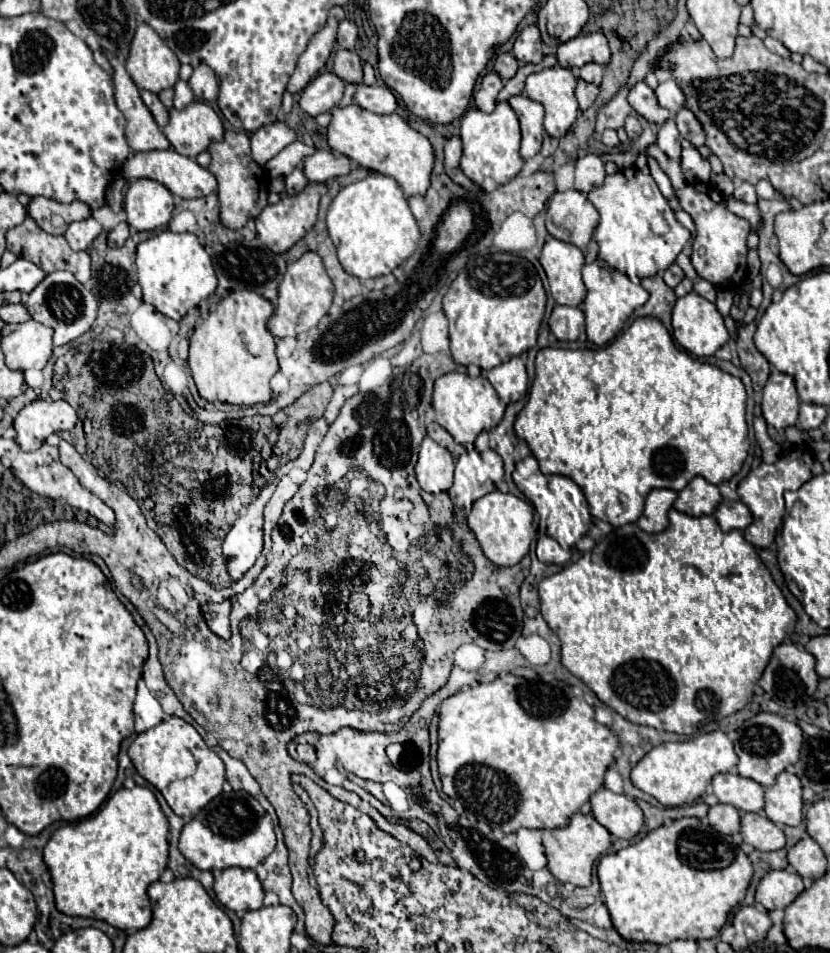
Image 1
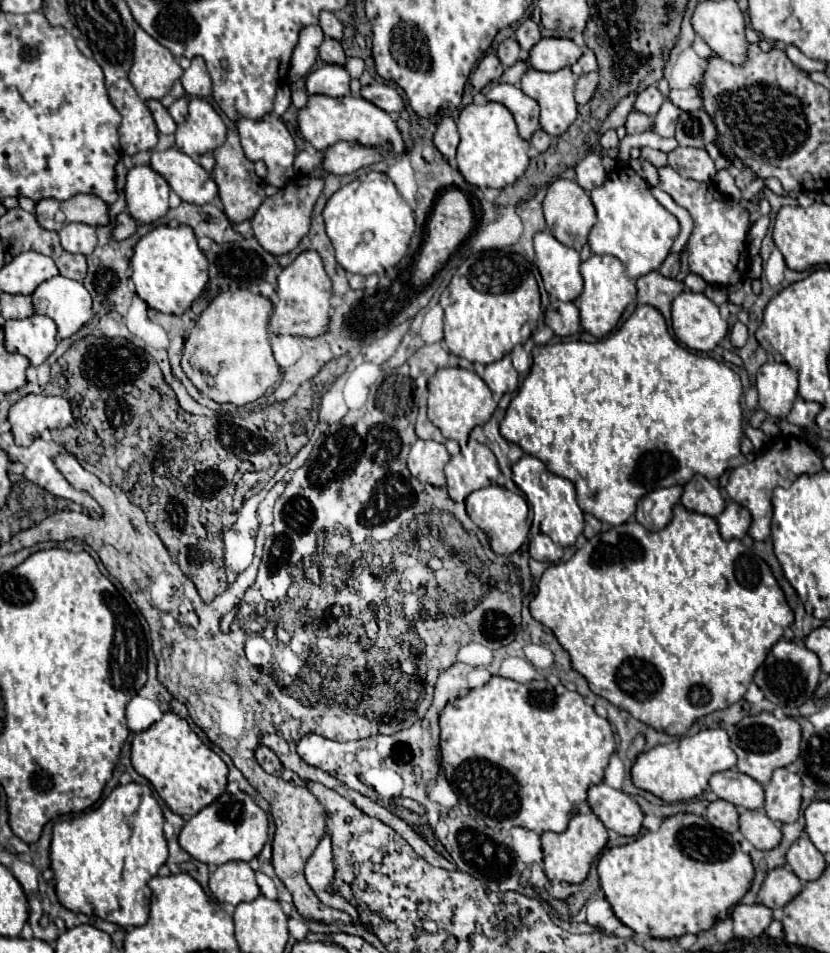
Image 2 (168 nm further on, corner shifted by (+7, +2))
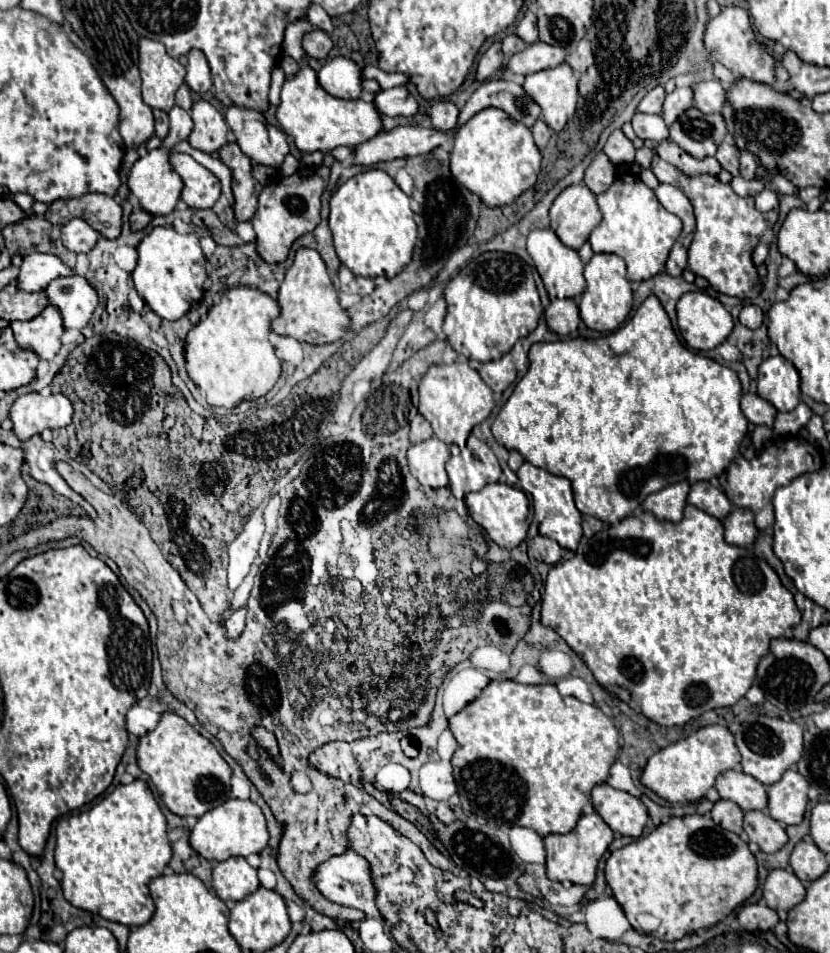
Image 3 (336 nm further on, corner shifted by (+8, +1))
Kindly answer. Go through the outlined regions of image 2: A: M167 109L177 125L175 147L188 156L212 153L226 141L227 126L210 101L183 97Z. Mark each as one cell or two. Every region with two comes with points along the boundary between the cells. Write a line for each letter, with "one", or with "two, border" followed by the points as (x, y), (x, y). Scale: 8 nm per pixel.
A: two, border (188, 98), (186, 117), (176, 124)

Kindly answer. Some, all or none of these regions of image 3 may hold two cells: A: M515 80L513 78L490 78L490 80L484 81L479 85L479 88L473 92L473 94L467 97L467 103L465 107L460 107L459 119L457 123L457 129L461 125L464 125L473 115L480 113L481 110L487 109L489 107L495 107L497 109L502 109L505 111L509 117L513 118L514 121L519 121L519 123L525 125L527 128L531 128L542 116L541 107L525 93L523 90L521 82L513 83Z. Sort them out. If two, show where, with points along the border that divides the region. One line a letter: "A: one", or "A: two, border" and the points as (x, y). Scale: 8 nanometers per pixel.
A: one

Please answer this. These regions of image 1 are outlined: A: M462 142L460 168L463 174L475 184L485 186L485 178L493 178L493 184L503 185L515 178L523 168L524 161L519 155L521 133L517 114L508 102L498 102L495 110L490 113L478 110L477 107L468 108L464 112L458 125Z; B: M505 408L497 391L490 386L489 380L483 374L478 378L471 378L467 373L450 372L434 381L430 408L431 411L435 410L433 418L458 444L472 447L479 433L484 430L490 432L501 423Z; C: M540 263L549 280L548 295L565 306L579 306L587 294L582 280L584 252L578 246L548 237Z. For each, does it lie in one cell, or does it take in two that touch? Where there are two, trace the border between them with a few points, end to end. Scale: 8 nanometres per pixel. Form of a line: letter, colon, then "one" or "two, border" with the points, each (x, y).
A: one
B: one
C: one

